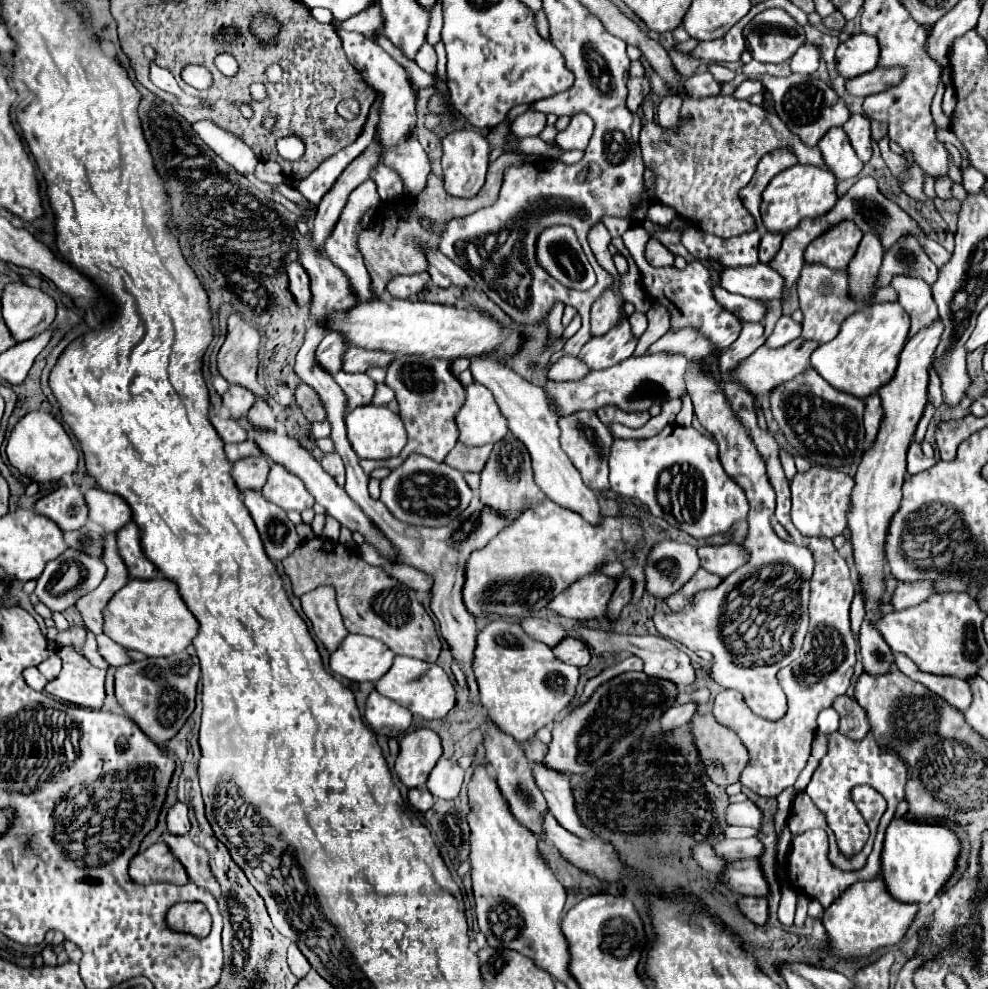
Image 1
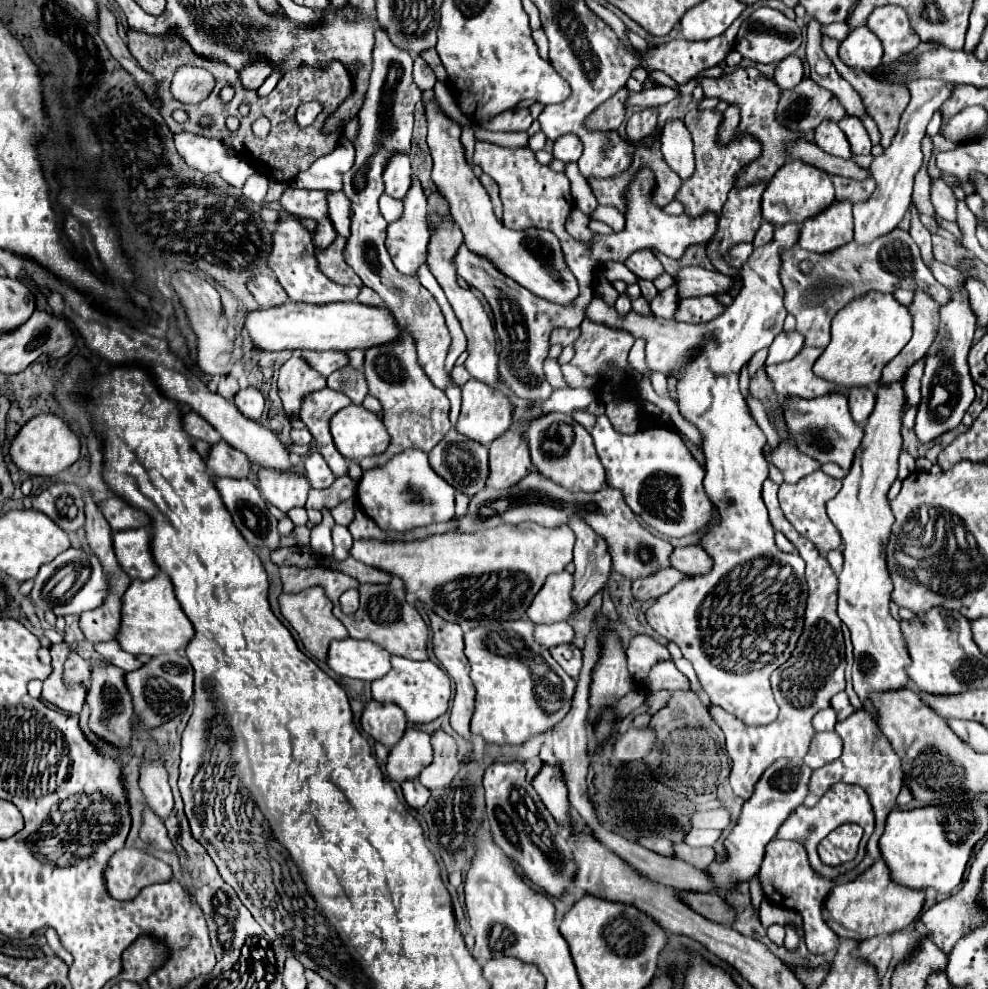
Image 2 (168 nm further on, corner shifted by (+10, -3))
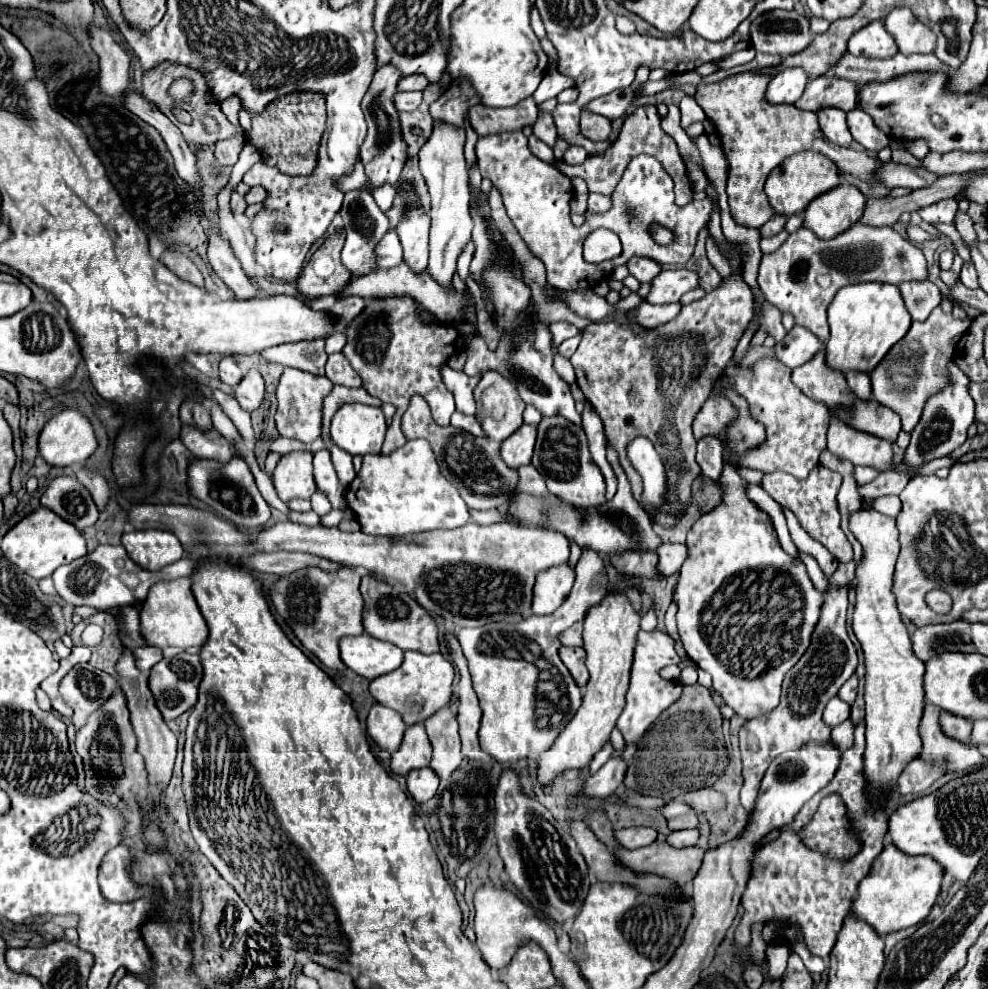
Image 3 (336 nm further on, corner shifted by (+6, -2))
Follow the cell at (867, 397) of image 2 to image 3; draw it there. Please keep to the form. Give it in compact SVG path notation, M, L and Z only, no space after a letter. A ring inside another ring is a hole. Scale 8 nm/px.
M849 372L845 374L847 378L847 384L849 388L863 400L869 400L871 398L871 380L869 380L869 374L865 372Z

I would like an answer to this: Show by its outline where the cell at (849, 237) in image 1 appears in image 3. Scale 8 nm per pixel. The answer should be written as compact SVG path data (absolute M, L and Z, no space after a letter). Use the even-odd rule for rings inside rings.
M839 184L833 192L817 196L803 212L805 228L817 232L819 238L833 238L859 222L865 208L865 196L851 184Z

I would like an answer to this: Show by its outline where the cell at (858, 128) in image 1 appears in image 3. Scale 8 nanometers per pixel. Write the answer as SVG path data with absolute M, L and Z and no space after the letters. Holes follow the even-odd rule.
M861 108L847 112L847 126L849 126L853 138L869 152L879 152L881 148L885 148L889 144L889 136L885 136L885 132L881 132L873 124L871 116L861 112Z

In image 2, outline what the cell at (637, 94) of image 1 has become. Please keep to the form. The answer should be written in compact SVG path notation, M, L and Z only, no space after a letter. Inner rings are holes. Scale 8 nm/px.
M623 87L619 89L609 101L605 101L599 109L595 109L591 113L591 117L587 119L587 129L603 129L603 131L611 131L611 129L619 129L619 125L623 123L625 117L625 103L629 99L629 91Z

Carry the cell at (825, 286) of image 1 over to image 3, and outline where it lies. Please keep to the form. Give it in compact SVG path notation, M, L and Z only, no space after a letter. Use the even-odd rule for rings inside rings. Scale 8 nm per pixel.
M855 224L849 232L841 232L833 240L821 240L809 228L801 226L779 250L761 256L757 276L765 298L781 312L793 314L795 324L809 328L823 342L829 338L827 306L837 290L859 282L887 282L897 286L905 280L927 280L923 252L893 228L871 228L863 224Z

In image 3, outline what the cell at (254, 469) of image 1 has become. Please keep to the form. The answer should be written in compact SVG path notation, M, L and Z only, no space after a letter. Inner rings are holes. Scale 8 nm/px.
M187 424L181 426L181 442L191 450L195 458L209 458L219 462L229 462L233 456L231 444L215 430L201 432L199 428L189 428Z

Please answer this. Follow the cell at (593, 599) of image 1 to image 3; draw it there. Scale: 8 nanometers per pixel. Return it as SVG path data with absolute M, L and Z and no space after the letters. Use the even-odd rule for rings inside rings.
M561 564L561 566L547 568L545 572L537 572L535 586L533 586L533 614L545 616L555 612L563 604L565 596L571 592L573 582L575 582L575 570L569 564Z

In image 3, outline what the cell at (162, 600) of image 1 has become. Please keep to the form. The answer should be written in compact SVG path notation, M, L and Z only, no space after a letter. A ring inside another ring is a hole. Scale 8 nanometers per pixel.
M177 578L171 582L157 582L151 590L147 600L141 606L141 632L145 640L157 648L167 646L179 646L179 648L201 648L209 638L209 628L205 624L205 618L201 616L201 610L197 606L197 600L191 592L191 580L189 578Z

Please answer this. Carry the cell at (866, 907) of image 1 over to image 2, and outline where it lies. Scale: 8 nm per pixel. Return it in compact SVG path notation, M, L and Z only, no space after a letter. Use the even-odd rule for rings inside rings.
M877 861L871 869L861 873L855 881L837 885L825 901L825 921L827 925L845 939L863 941L875 935L891 935L893 931L905 929L923 907L923 891L913 891L901 885L893 885L889 869L883 861Z

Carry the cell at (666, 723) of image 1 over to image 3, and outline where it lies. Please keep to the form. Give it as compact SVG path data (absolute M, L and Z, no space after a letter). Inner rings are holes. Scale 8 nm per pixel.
M613 756L595 776L589 776L585 780L581 794L585 798L605 798L613 794L621 786L625 770L627 770L627 764L619 756Z

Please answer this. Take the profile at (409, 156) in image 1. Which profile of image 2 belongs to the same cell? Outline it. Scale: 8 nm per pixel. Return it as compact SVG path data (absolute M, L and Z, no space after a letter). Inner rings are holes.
M413 175L413 185L409 187L409 193L403 197L403 205L405 205L403 217L387 227L387 251L389 251L395 267L401 269L401 273L413 275L413 273L417 273L417 269L421 265L425 265L425 253L429 253L427 245L429 245L429 237L431 237L427 233L427 225L425 225L427 199L425 199L421 181L415 175Z

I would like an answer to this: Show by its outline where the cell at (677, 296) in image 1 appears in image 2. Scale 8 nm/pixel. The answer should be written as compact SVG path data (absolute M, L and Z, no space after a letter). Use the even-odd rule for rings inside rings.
M599 205L595 209L595 213L593 213L593 219L611 225L615 233L619 233L625 227L625 217L615 207L603 207L603 205Z

